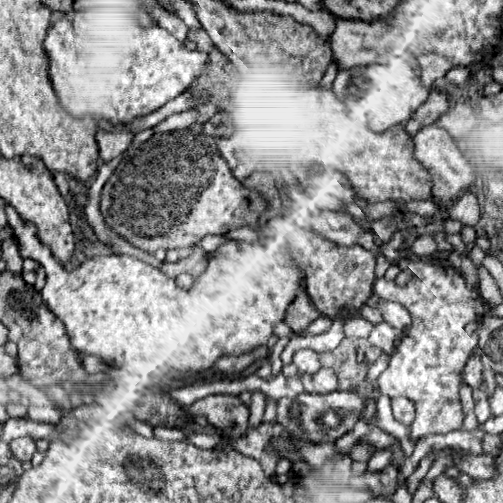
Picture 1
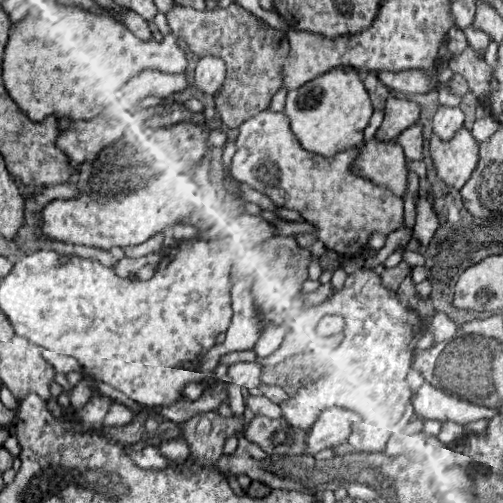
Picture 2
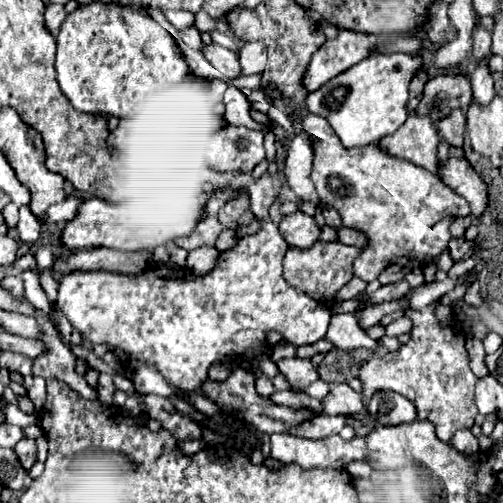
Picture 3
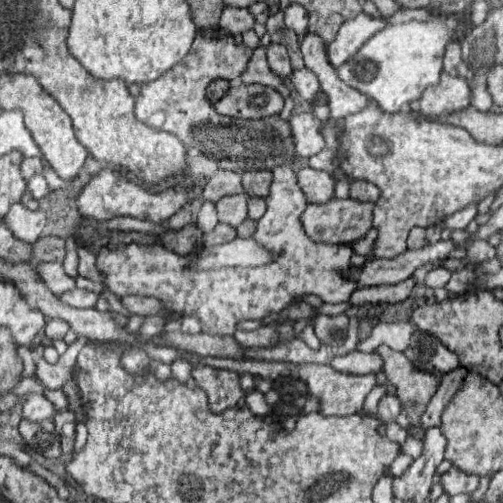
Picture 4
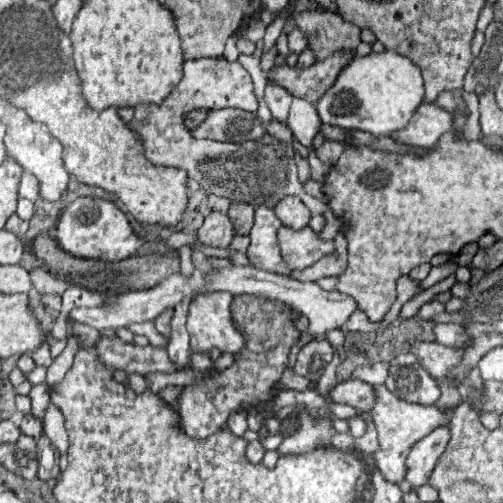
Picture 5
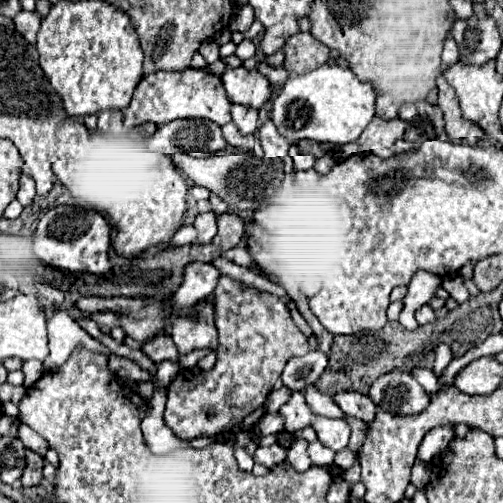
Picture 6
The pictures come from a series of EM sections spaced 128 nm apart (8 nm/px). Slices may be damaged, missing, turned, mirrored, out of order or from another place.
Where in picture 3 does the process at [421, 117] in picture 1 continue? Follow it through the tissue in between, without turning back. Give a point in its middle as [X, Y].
[444, 93]

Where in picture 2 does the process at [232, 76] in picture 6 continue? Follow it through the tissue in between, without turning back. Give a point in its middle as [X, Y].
[409, 29]

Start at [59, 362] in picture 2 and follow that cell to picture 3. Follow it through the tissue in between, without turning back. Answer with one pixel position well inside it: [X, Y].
[70, 333]

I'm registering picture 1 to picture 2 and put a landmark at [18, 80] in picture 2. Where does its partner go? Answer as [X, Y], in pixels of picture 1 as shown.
[58, 85]

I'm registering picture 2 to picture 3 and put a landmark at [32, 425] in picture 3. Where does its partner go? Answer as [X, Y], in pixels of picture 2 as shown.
[7, 437]

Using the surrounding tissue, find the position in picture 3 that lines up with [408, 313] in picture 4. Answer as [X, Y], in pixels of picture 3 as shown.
[374, 362]

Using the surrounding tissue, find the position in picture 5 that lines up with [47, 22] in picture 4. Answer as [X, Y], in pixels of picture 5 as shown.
[40, 42]

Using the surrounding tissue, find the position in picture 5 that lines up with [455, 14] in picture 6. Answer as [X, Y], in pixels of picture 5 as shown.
[490, 0]

